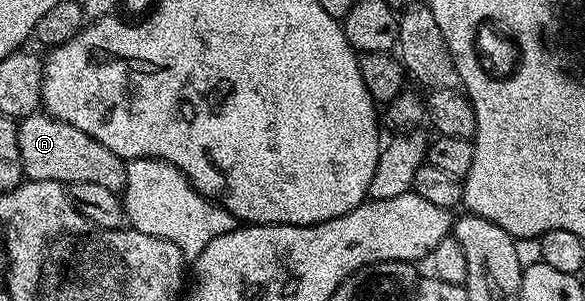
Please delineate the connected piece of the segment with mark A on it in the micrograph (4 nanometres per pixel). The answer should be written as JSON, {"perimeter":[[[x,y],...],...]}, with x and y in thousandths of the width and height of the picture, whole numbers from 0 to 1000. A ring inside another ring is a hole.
{"perimeter":[[[63,375],[32,399],[27,452],[34,545],[41,551],[41,578],[48,595],[84,595],[111,615],[152,595],[200,641],[210,638],[215,601],[214,532],[188,508],[188,495],[161,468],[161,455],[140,442],[140,429],[126,429],[126,415],[113,415],[80,375]]]}

